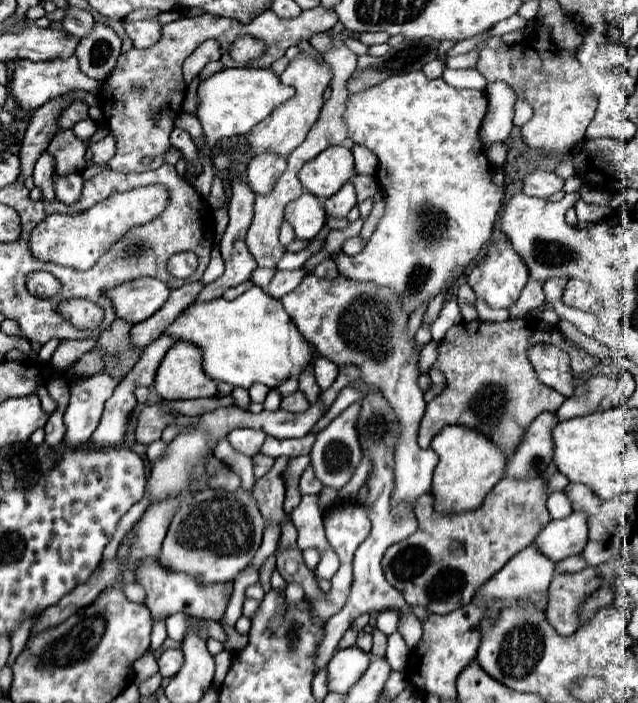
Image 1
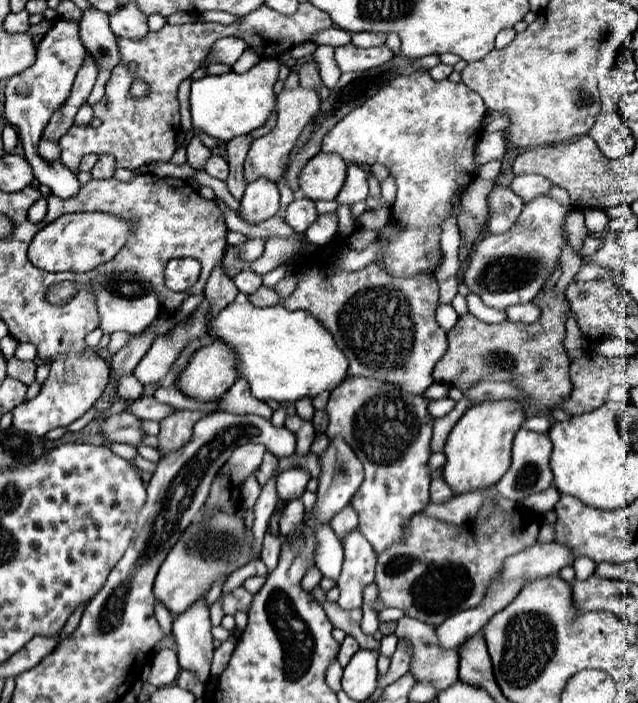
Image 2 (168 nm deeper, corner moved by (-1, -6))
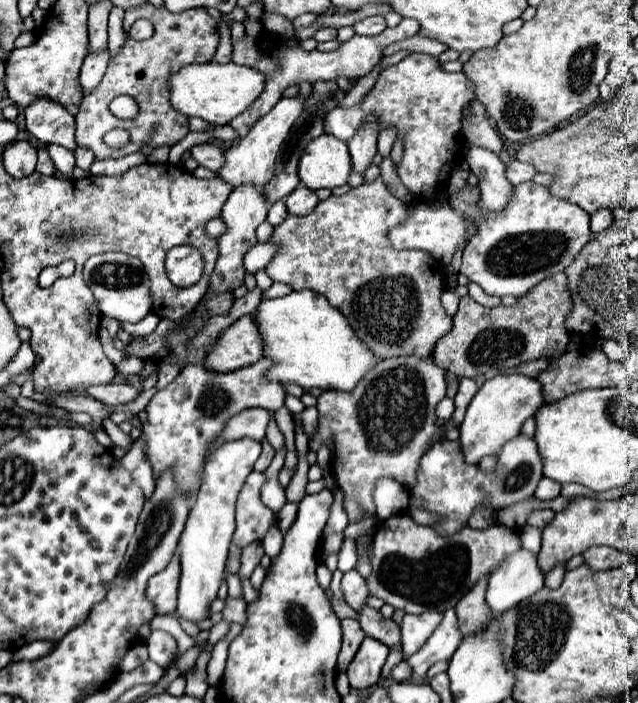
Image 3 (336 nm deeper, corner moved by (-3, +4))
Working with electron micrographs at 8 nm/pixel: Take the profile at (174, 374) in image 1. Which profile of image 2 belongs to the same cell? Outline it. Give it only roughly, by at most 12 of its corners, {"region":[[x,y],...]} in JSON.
{"region":[[223,342],[191,354],[177,388],[197,402],[219,400],[237,380]]}

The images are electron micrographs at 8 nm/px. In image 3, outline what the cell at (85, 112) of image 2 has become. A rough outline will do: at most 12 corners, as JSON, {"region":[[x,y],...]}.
{"region":[[107,48],[87,54],[79,76],[83,90],[101,82],[109,64]]}

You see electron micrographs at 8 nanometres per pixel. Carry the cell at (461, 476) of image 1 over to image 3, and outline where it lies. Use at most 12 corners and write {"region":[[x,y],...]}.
{"region":[[497,374],[467,406],[465,460],[499,454],[543,406],[541,382]]}

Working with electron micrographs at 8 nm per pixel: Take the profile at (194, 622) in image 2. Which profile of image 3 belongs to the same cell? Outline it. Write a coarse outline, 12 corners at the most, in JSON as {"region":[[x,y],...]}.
{"region":[[261,442],[207,458],[177,554],[177,616],[209,618]]}

